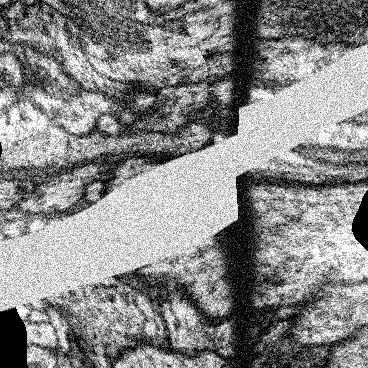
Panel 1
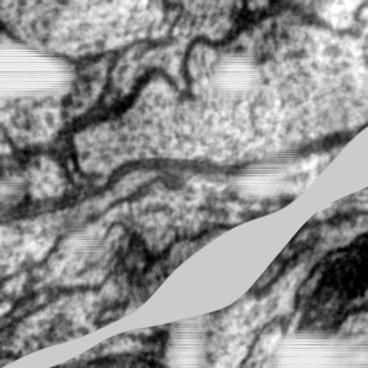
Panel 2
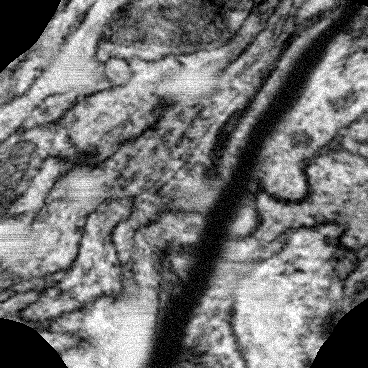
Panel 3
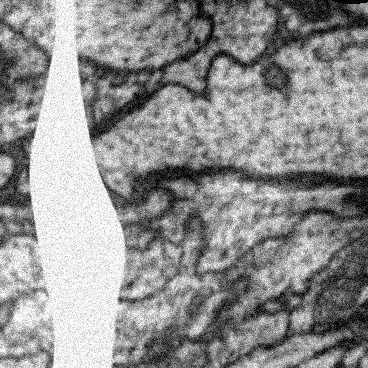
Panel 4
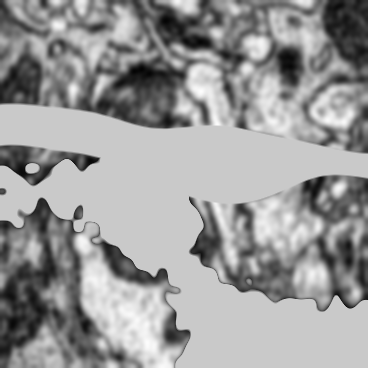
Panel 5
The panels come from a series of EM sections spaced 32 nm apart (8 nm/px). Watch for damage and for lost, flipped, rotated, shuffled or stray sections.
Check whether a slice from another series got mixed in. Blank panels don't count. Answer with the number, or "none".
5

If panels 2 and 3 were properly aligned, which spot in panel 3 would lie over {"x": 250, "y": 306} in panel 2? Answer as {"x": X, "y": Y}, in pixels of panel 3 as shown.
{"x": 142, "y": 107}

